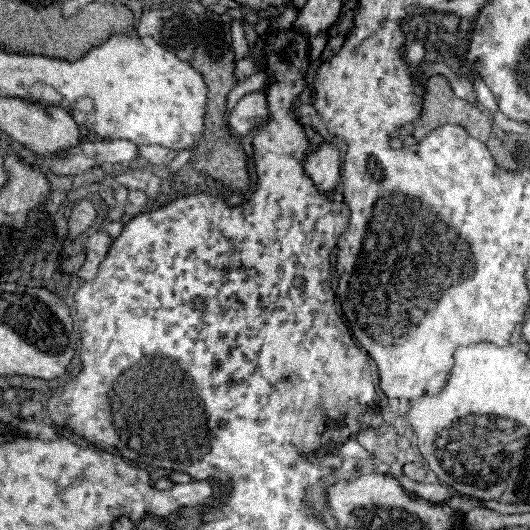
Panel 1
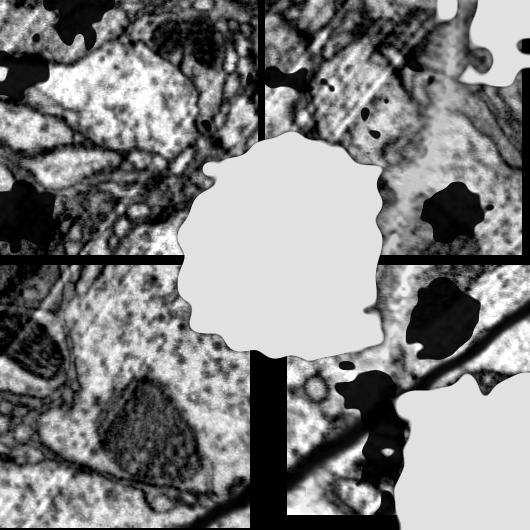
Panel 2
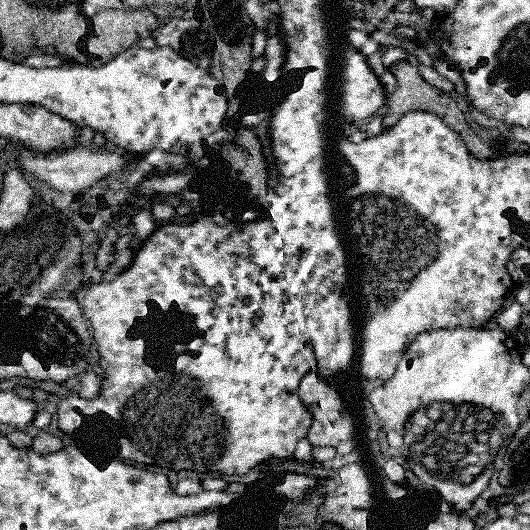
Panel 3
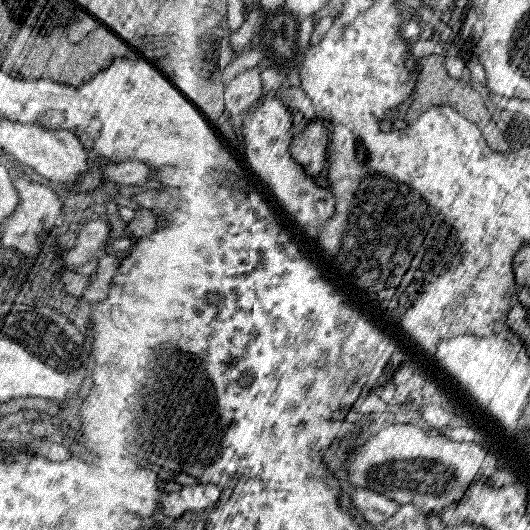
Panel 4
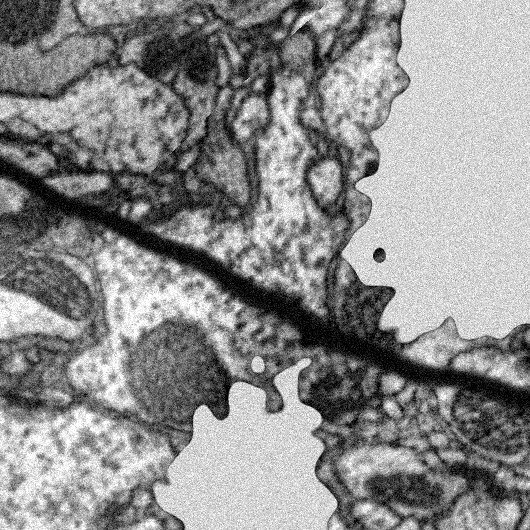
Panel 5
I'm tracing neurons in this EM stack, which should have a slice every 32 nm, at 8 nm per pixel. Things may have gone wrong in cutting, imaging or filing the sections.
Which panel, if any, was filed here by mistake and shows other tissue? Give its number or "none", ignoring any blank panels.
none

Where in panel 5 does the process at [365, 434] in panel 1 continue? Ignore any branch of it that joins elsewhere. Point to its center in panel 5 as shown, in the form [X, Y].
[390, 406]

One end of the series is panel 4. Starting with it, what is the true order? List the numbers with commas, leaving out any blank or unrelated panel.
4, 1, 5, 2, 3

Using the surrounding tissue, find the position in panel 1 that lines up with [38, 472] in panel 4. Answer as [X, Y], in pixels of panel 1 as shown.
[29, 452]

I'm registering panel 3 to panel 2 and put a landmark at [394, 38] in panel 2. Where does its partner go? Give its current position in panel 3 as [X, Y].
[363, 22]

